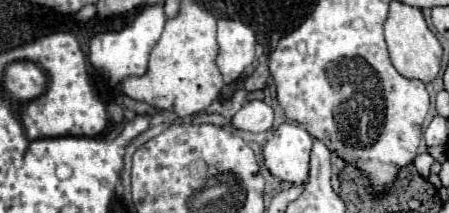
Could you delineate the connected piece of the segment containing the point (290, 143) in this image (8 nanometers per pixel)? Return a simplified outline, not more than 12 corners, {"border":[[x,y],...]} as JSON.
{"border":[[281,124],[263,146],[269,172],[305,184],[313,136]]}

